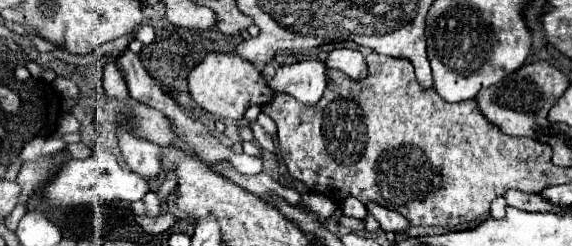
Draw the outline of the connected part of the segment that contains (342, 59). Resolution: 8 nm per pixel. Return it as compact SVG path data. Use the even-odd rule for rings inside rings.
M334 49L328 55L326 65L330 69L338 69L338 71L346 73L350 79L364 79L368 73L364 55L358 49Z

